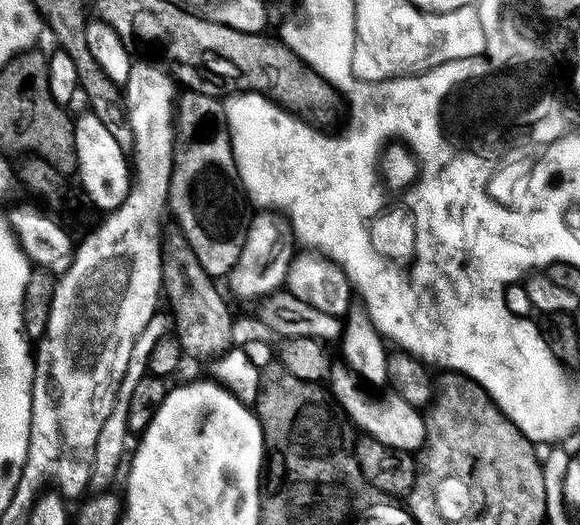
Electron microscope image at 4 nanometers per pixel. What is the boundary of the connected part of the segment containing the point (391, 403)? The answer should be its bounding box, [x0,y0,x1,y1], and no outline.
[327,363,425,455]

